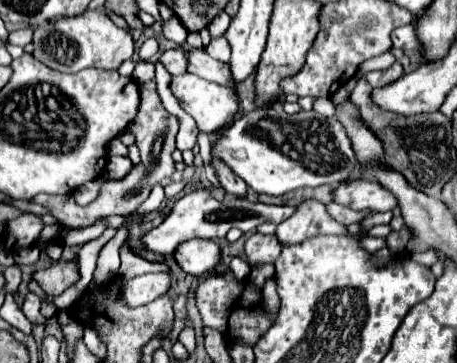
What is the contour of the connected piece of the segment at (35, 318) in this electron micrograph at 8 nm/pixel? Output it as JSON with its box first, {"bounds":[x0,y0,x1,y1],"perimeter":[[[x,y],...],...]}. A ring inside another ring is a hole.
{"bounds":[22,294,46,324],"perimeter":[[[28,294],[26,300],[24,300],[24,306],[22,306],[22,312],[24,312],[24,316],[26,316],[32,324],[46,324],[46,318],[44,318],[42,312],[40,312],[40,298],[38,298],[38,296]]]}

